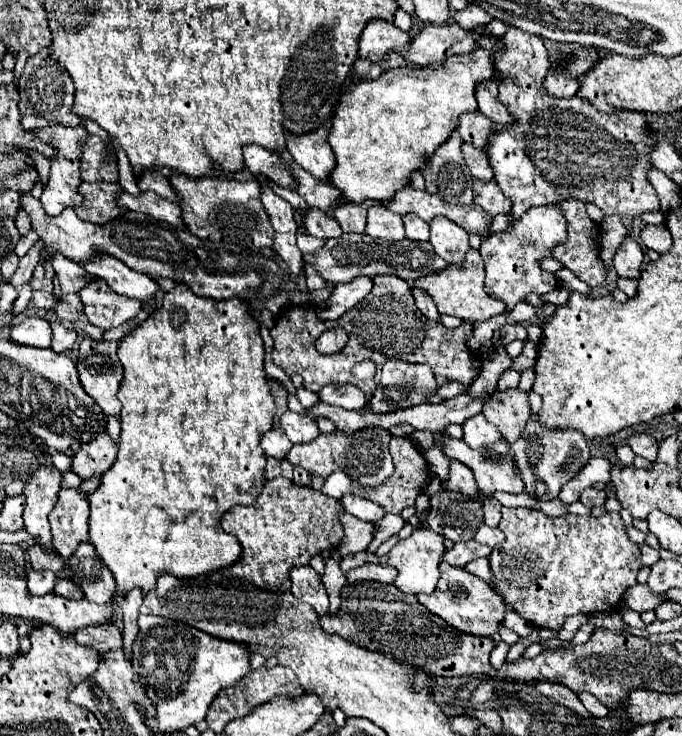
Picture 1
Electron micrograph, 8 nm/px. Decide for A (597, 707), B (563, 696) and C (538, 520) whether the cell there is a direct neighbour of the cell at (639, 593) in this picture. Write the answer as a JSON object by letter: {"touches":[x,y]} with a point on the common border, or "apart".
{"A":"apart","B":"apart","C":{"touches":[626,591]}}

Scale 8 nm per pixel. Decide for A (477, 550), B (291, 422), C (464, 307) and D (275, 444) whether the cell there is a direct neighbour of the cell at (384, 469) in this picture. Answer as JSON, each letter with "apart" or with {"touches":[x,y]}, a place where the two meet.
{"A":"apart","B":{"touches":[308,442]},"C":"apart","D":{"touches":[287,451]}}

